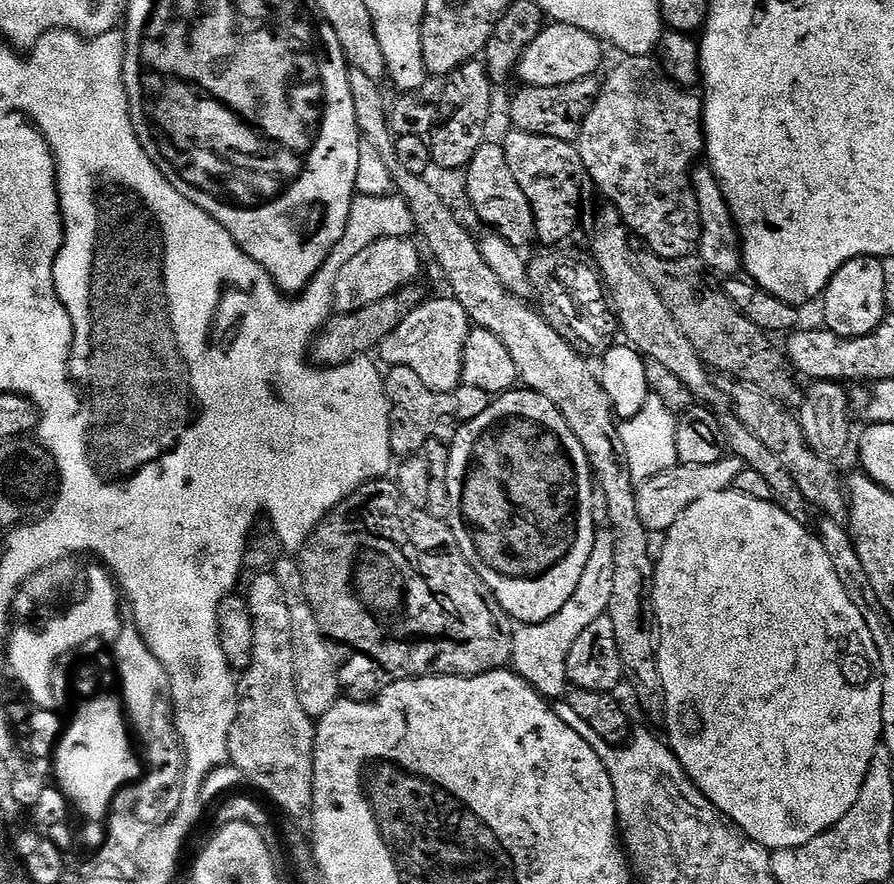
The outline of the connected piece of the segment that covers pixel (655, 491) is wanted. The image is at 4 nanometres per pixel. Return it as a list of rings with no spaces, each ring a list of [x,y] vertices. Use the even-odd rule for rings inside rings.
[[[724,456],[715,461],[684,463],[672,466],[655,476],[647,477],[642,482],[643,485],[640,488],[637,487],[636,504],[651,533],[665,533],[676,524],[681,514],[700,498],[704,498],[708,494],[729,491],[735,485],[733,483],[746,470],[743,459],[735,456]]]

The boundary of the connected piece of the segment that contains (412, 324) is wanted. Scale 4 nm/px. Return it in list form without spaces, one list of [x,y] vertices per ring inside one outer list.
[[[456,298],[423,302],[397,326],[384,341],[383,351],[388,351],[388,364],[401,364],[414,369],[422,382],[437,394],[455,393],[462,384],[464,374],[464,347],[468,341],[470,319]]]

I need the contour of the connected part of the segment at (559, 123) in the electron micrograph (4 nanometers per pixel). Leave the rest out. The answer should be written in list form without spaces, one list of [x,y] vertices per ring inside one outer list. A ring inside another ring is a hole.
[[[595,75],[587,76],[582,81],[582,87],[576,84],[563,84],[560,88],[558,86],[542,86],[541,88],[521,87],[519,89],[521,92],[512,100],[512,120],[516,123],[513,125],[521,132],[549,136],[559,140],[579,141],[579,136],[581,139],[582,133],[586,128],[586,117],[590,111],[589,106],[595,104],[602,91],[601,81],[596,81],[596,79]]]

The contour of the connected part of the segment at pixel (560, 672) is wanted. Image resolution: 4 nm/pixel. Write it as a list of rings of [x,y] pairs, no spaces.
[[[593,563],[590,574],[586,574],[580,579],[578,590],[568,599],[566,606],[562,606],[562,610],[558,610],[558,614],[554,614],[556,620],[550,618],[552,624],[548,624],[545,620],[528,622],[523,625],[528,632],[521,627],[515,633],[511,663],[514,665],[515,671],[519,672],[541,696],[548,698],[551,692],[558,692],[564,696],[569,691],[568,659],[570,650],[574,646],[574,642],[578,642],[582,630],[586,630],[586,626],[590,626],[590,622],[594,622],[599,616],[603,616],[609,611],[613,598],[613,573],[614,568],[611,563]]]

